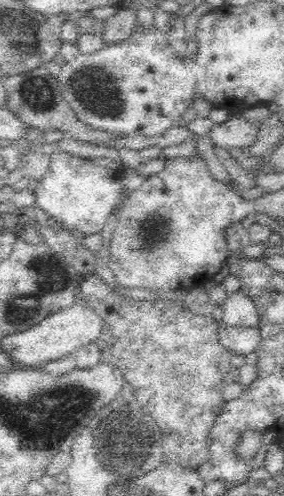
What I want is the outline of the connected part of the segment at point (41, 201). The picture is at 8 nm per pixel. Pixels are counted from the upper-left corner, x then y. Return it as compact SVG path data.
M58 149L50 155L51 165L49 171L45 173L45 177L40 182L33 185L36 204L43 209L53 221L59 221L65 229L69 231L77 231L81 235L89 236L102 232L107 222L108 216L118 205L119 197L122 196L123 186L120 184L121 173L113 175L102 166L95 165L91 158L82 158L80 156L69 154Z

